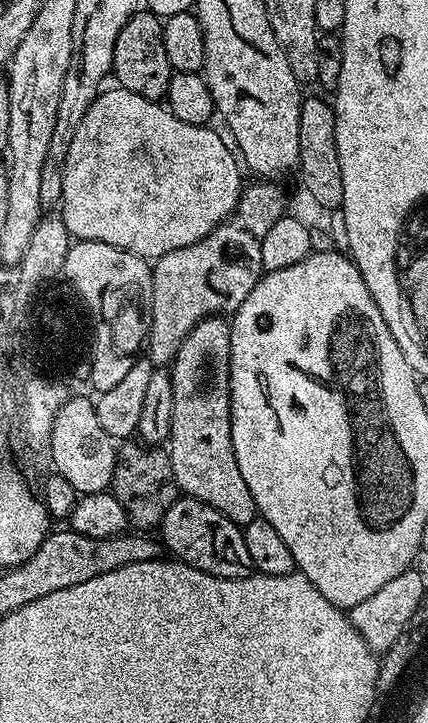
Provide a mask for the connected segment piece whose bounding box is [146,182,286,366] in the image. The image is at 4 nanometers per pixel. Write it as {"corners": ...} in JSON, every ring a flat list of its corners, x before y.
{"corners":[[256,182,243,189,240,201,236,203,236,209,223,224,206,238,194,242,190,246,182,246,178,250,170,250,159,256,151,265,152,286,150,289,150,303,147,315,150,319,146,324,146,356,153,365,168,366,176,359,176,351,186,338,186,334,198,322,208,319,210,316,231,314,236,311,242,302,246,302,246,294,254,290,254,286,260,280,264,267,262,266,262,238,278,218,285,215,284,192,276,182]]}

